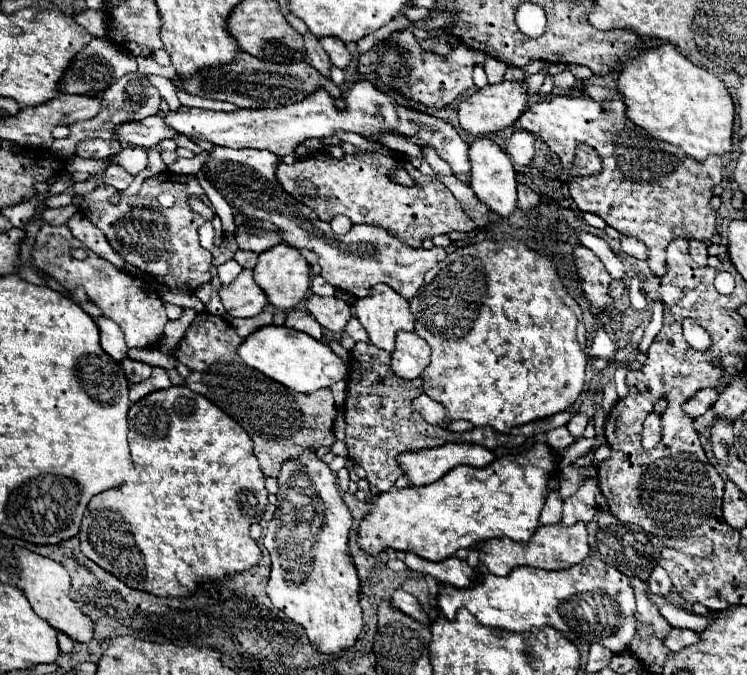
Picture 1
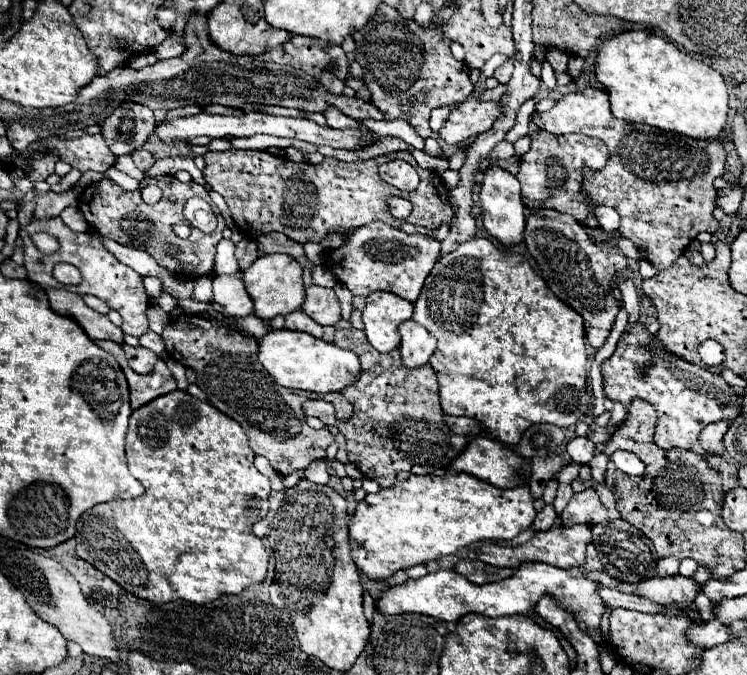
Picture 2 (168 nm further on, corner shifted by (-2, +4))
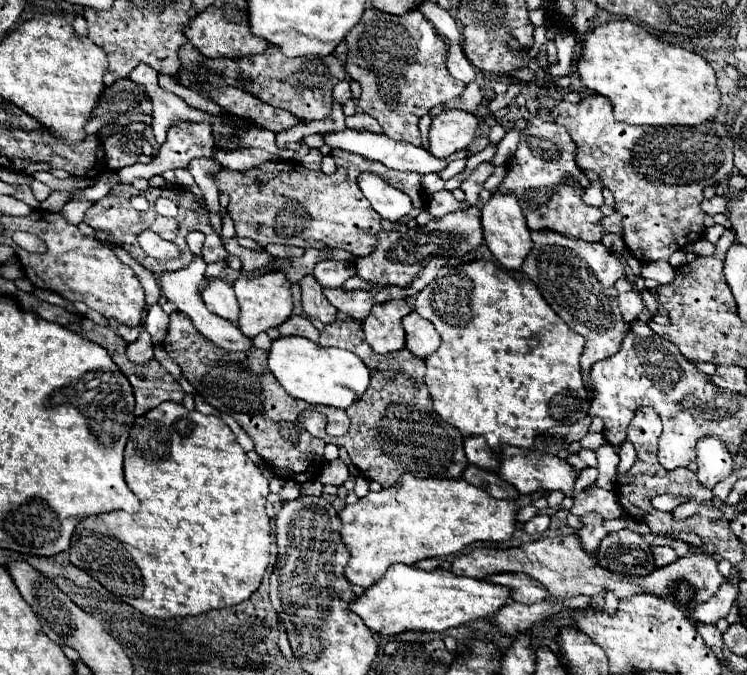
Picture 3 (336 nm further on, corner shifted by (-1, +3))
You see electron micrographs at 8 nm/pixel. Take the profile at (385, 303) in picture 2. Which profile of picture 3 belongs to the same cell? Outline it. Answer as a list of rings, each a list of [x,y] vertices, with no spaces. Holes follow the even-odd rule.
[[[392,299],[372,307],[370,315],[362,323],[362,329],[374,353],[394,353],[404,349],[402,317],[410,311],[412,309],[406,299]]]

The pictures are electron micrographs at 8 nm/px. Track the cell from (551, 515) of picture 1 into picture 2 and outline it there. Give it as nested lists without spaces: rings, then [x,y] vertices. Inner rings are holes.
[[[545,506],[541,512],[537,512],[535,516],[535,522],[533,522],[533,528],[535,530],[549,530],[557,520],[557,514],[555,514],[555,508],[553,506]]]

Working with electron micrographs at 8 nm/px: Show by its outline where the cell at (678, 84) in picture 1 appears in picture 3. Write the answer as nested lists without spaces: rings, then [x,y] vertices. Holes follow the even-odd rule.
[[[628,19],[604,23],[584,37],[578,73],[584,87],[612,101],[614,119],[622,123],[694,127],[714,121],[720,109],[716,75],[704,57],[674,47]]]

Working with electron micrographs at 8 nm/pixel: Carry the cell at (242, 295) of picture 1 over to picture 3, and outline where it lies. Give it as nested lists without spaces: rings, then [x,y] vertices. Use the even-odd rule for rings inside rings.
[[[224,279],[210,281],[202,289],[202,299],[204,299],[206,307],[212,313],[216,313],[216,315],[220,315],[220,317],[224,317],[224,319],[228,319],[232,323],[238,321],[240,305],[238,305],[234,289],[232,289],[232,285],[228,281],[224,281]]]

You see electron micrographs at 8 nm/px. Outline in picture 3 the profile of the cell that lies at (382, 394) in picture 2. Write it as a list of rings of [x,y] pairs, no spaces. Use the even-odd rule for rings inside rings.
[[[336,321],[326,325],[320,333],[320,345],[334,345],[354,351],[370,369],[368,391],[348,407],[350,429],[342,437],[324,435],[326,443],[346,447],[352,463],[370,481],[378,481],[382,487],[390,487],[404,473],[418,477],[448,477],[460,479],[468,467],[464,455],[462,435],[456,427],[440,419],[432,409],[432,397],[424,383],[426,363],[414,359],[410,351],[378,355],[364,339],[362,325],[358,321]]]

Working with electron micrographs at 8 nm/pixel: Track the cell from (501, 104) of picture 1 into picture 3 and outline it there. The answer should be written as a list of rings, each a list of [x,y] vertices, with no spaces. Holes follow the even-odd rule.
[[[442,111],[432,119],[430,125],[430,153],[436,157],[448,157],[454,151],[466,149],[476,139],[480,123],[482,117],[468,111]]]

